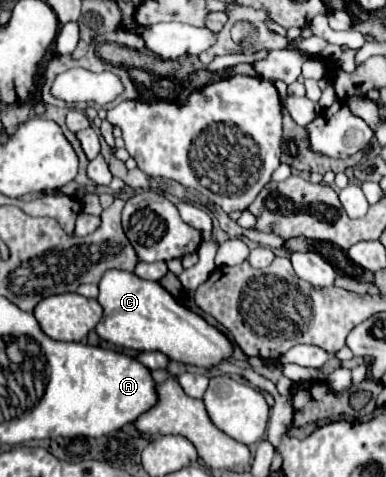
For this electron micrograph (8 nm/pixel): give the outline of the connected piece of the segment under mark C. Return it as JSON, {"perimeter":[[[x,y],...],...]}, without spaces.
{"perimeter":[[[107,270],[99,282],[97,300],[103,306],[103,318],[95,330],[103,340],[117,346],[139,352],[157,350],[175,362],[201,368],[215,368],[233,352],[229,340],[221,332],[217,332],[195,312],[181,306],[169,292],[161,288],[159,282],[141,280],[133,272]]]}

